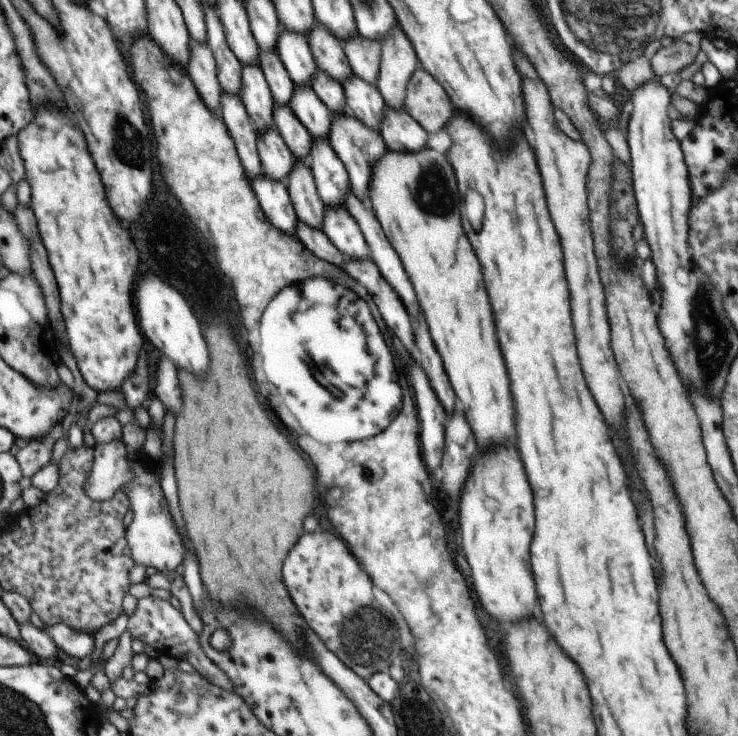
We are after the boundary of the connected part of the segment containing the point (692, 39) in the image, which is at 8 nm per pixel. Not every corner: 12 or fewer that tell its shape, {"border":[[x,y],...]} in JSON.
{"border":[[697,31],[660,47],[648,59],[654,76],[693,62],[703,38]]}

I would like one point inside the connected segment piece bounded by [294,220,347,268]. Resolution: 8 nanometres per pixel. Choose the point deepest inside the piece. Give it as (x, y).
(314, 239)

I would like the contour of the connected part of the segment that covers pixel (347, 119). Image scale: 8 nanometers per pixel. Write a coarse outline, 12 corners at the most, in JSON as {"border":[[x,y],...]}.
{"border":[[350,112],[331,113],[328,145],[366,209],[372,164],[387,146]]}

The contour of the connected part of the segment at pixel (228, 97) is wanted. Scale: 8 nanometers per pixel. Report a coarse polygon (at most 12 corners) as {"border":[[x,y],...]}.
{"border":[[223,92],[221,116],[236,141],[244,173],[262,172],[257,130],[239,95]]}

